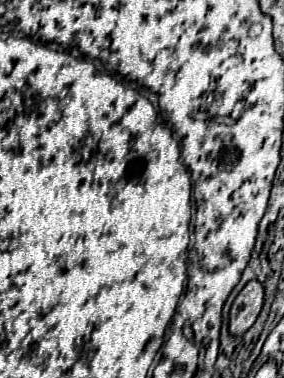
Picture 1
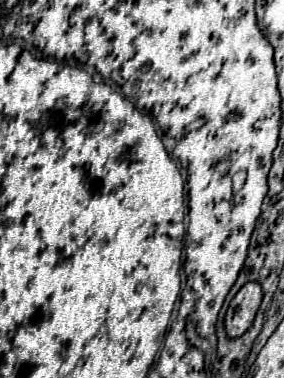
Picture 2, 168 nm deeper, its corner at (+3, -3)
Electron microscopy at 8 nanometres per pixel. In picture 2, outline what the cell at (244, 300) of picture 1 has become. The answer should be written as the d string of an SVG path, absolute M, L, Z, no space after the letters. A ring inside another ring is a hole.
M246 283L236 297L232 299L226 311L226 333L228 337L244 335L256 317L256 311L262 303L262 287L260 283Z

